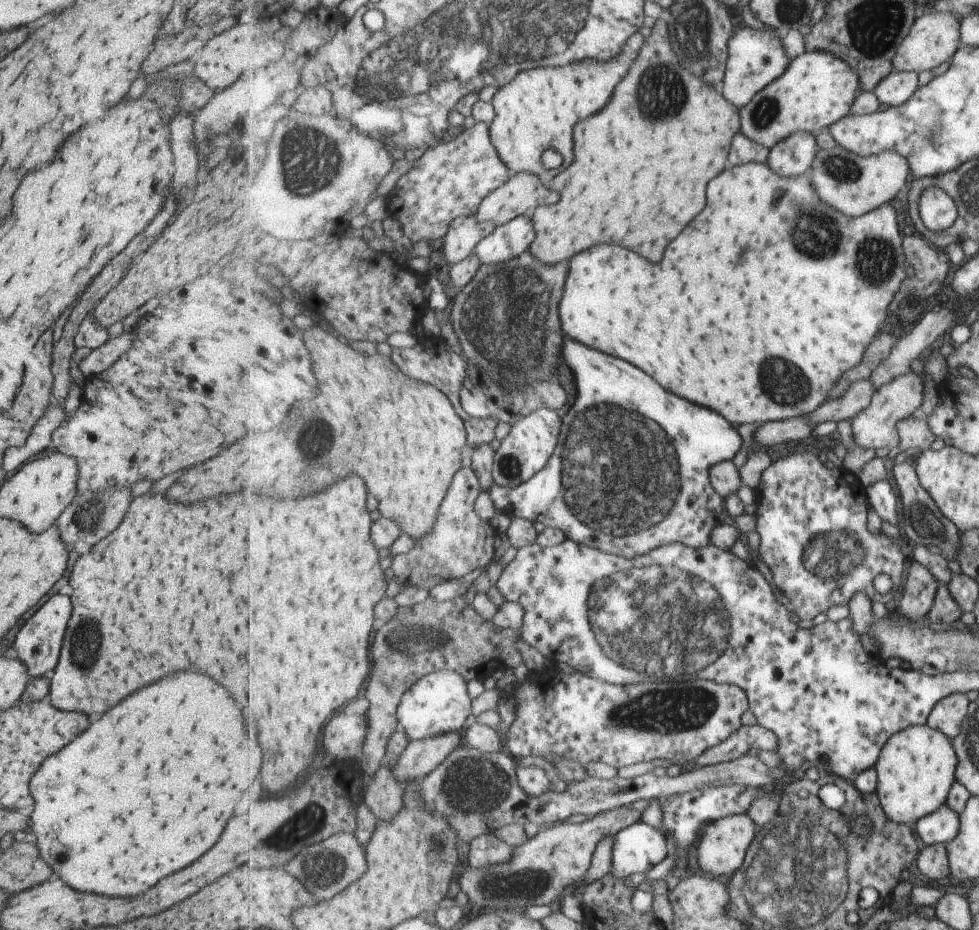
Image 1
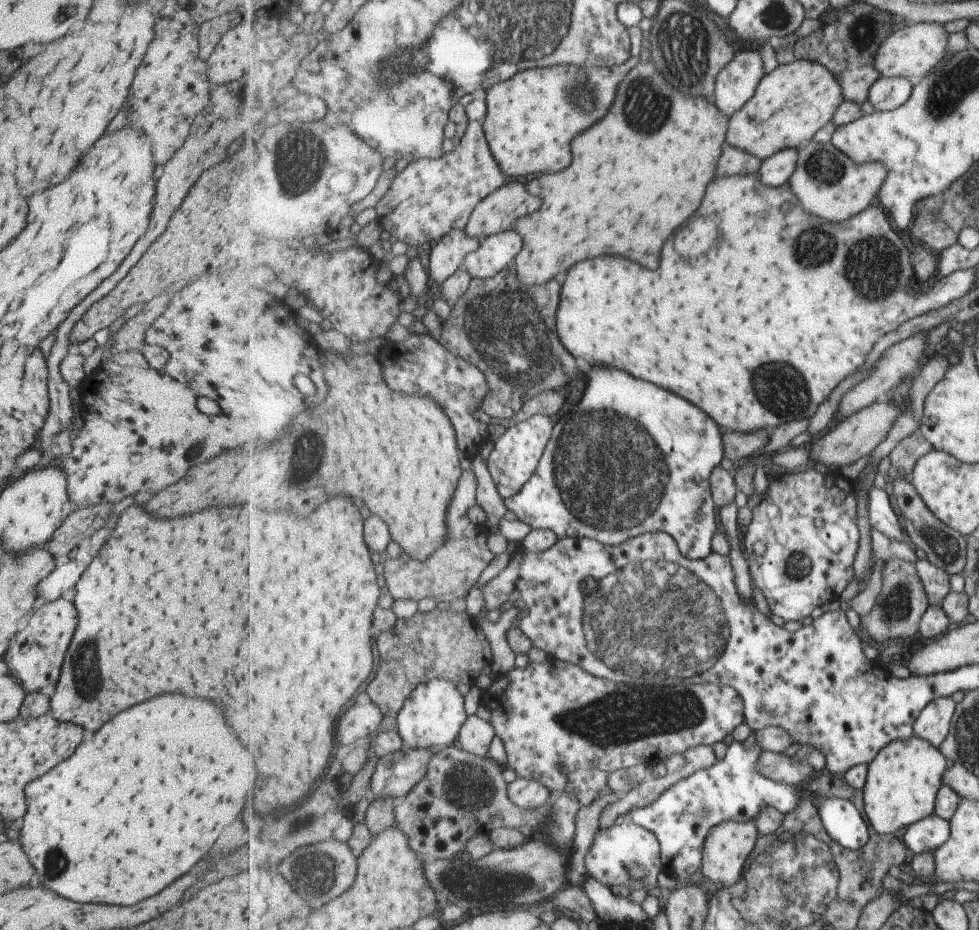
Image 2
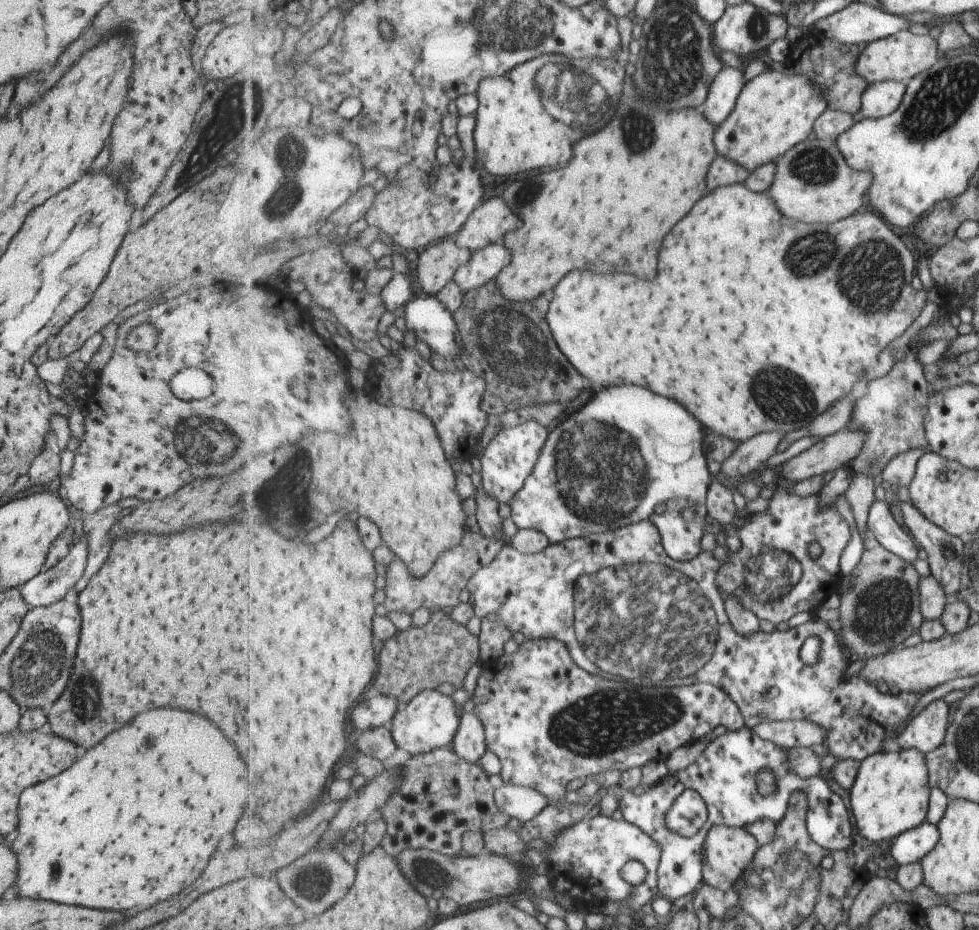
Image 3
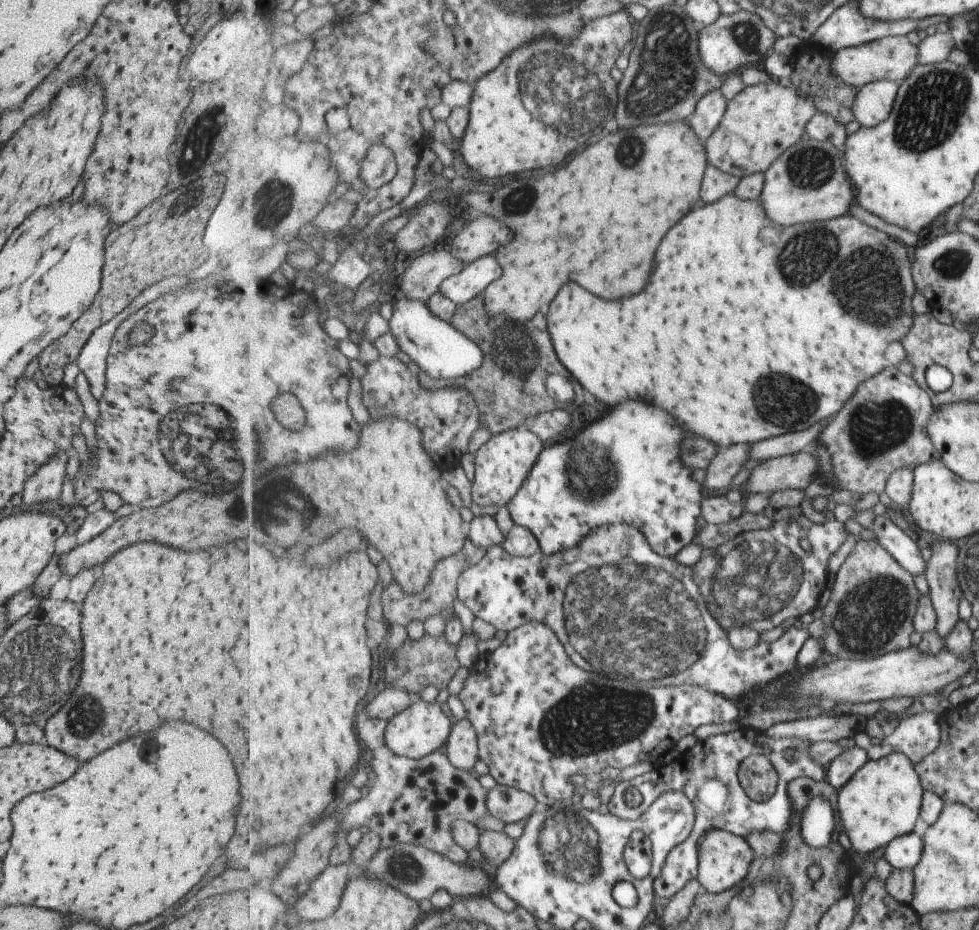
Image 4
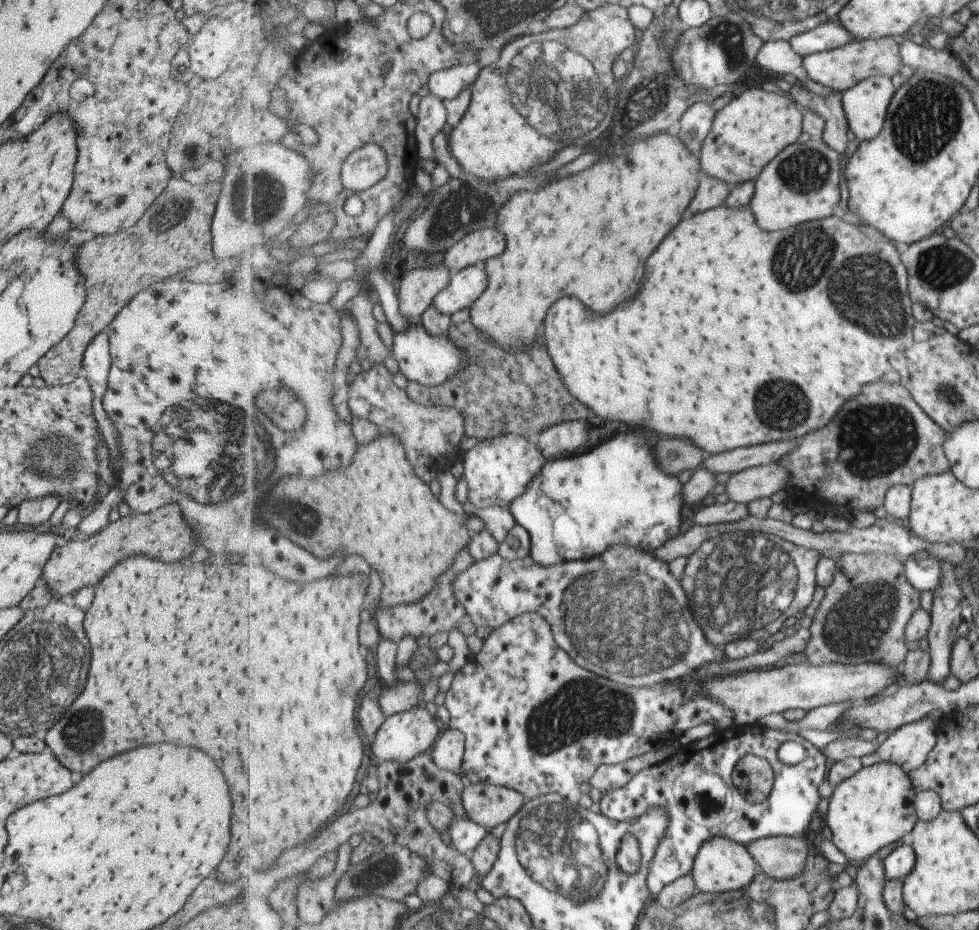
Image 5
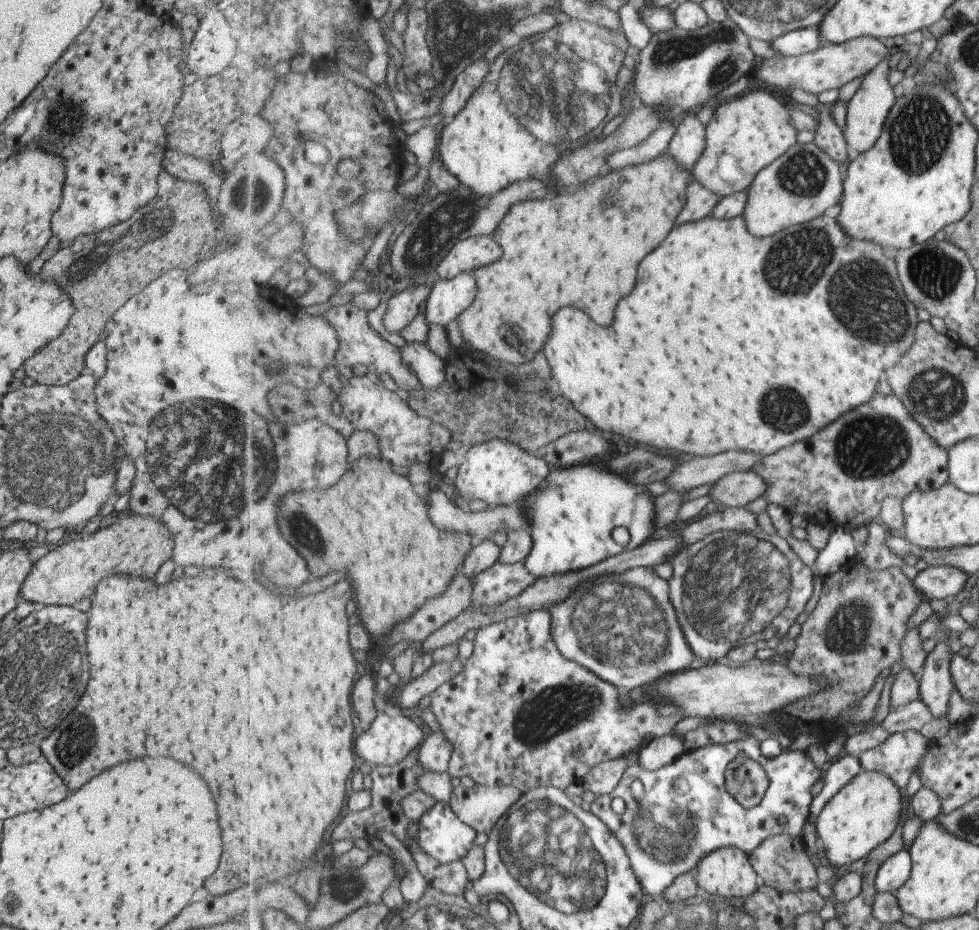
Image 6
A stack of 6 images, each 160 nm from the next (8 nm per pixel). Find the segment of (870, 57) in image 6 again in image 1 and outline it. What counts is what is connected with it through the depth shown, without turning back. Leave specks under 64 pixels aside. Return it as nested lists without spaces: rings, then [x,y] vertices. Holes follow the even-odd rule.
[[[931,11],[916,18],[909,29],[909,36],[900,44],[897,56],[894,58],[894,68],[897,71],[921,73],[935,68],[953,56],[960,46],[959,15],[948,12]]]

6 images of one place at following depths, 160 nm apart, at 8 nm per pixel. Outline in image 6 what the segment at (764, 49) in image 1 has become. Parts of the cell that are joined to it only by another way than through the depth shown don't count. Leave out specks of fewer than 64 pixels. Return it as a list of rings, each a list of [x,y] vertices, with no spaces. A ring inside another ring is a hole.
[[[689,111],[678,121],[667,152],[682,167],[691,171],[704,154],[706,139],[706,125],[697,118],[697,111]]]

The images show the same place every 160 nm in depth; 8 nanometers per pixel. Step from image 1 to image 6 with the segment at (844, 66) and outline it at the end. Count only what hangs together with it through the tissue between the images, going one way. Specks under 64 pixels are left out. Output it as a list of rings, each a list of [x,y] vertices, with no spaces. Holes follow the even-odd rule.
[[[765,90],[749,91],[730,101],[723,101],[708,122],[706,128],[707,139],[704,154],[696,162],[692,172],[694,179],[697,179],[709,190],[720,194],[722,197],[748,190],[756,176],[765,167],[773,164],[792,146],[798,143],[798,136],[800,135],[800,131],[792,123],[790,110],[785,107],[781,100],[777,100],[773,94],[769,94]]]

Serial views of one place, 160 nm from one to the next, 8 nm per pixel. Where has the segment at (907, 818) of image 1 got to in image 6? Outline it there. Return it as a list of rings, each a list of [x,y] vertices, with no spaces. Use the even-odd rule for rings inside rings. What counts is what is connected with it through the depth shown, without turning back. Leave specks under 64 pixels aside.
[[[865,771],[844,786],[823,809],[816,822],[824,862],[832,867],[849,866],[867,857],[891,839],[905,820],[905,793],[887,773]]]

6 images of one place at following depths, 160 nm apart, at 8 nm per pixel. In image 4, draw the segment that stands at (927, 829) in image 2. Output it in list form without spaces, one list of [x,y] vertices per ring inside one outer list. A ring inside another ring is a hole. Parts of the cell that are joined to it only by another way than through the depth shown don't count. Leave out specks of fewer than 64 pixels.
[[[910,832],[897,837],[885,848],[885,858],[895,869],[912,869],[919,862],[922,836]]]

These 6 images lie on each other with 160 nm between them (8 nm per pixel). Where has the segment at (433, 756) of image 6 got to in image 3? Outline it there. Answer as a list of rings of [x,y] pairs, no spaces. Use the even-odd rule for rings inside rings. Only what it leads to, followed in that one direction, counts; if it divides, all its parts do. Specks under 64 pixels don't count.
[[[473,711],[463,713],[460,719],[460,727],[452,746],[465,760],[479,763],[479,758],[488,749],[484,721]]]

